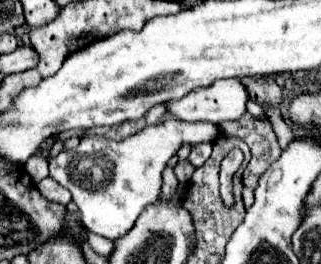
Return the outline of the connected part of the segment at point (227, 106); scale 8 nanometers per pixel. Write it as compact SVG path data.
M239 78L219 80L207 88L197 88L187 96L167 104L169 112L185 122L209 120L221 124L227 120L239 120L247 112L249 94Z

